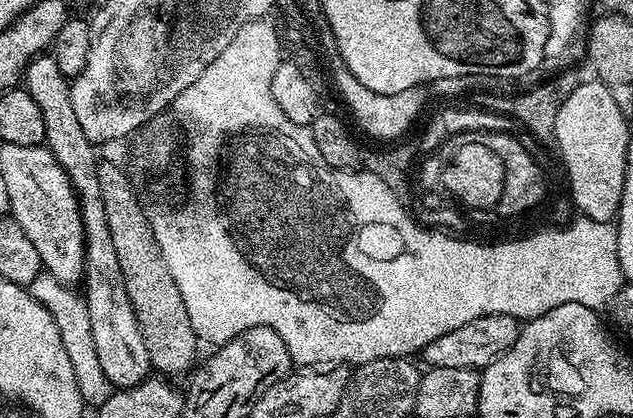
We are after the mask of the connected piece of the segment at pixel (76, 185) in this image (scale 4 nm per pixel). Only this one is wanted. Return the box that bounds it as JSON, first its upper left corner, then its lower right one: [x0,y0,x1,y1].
[22,54,152,388]

